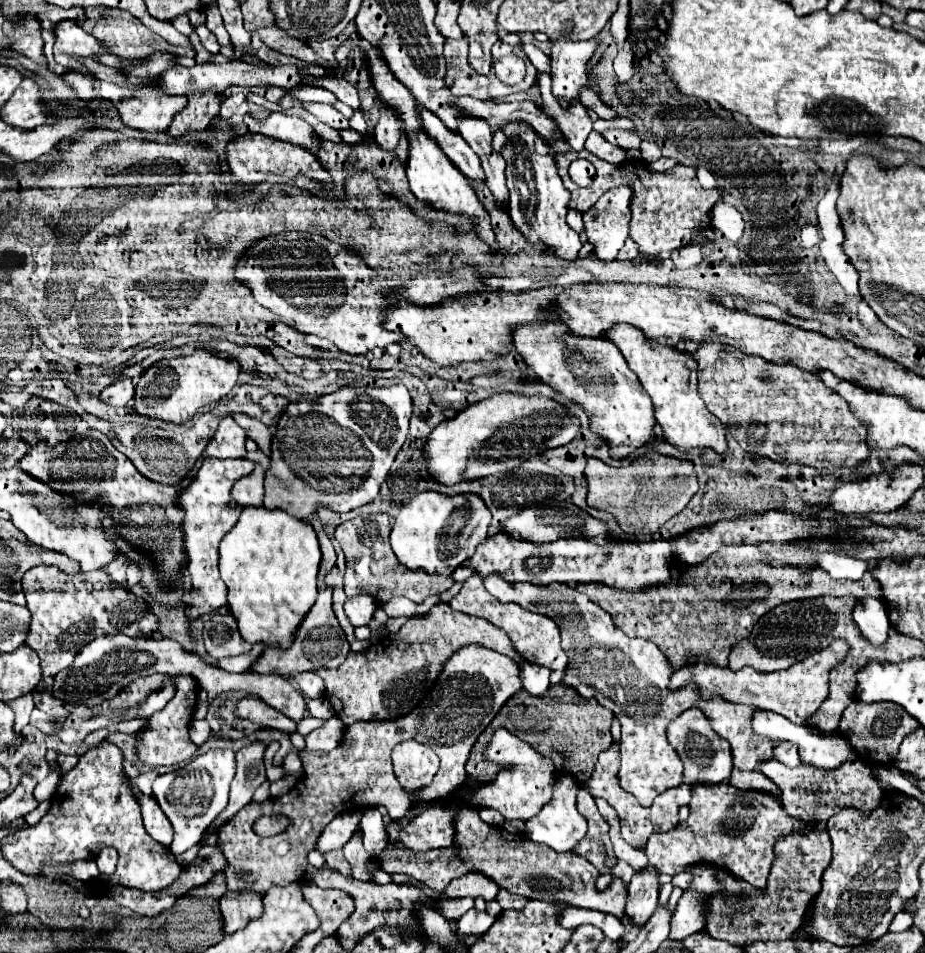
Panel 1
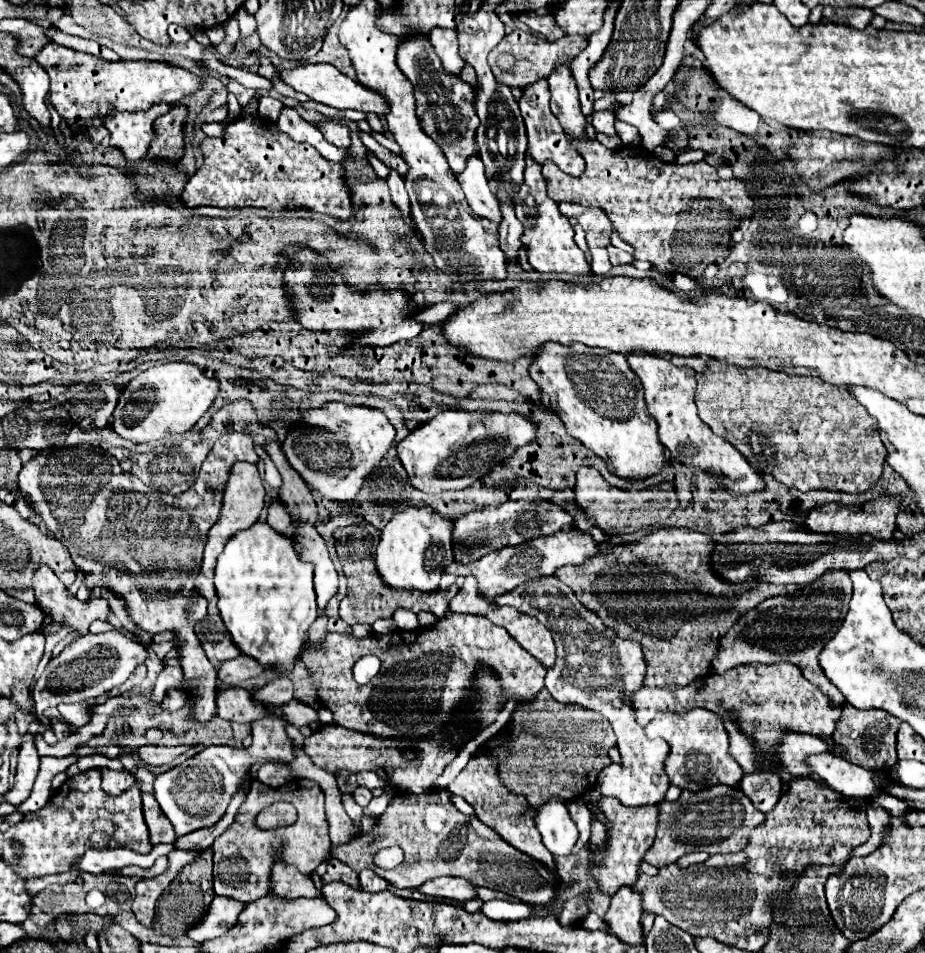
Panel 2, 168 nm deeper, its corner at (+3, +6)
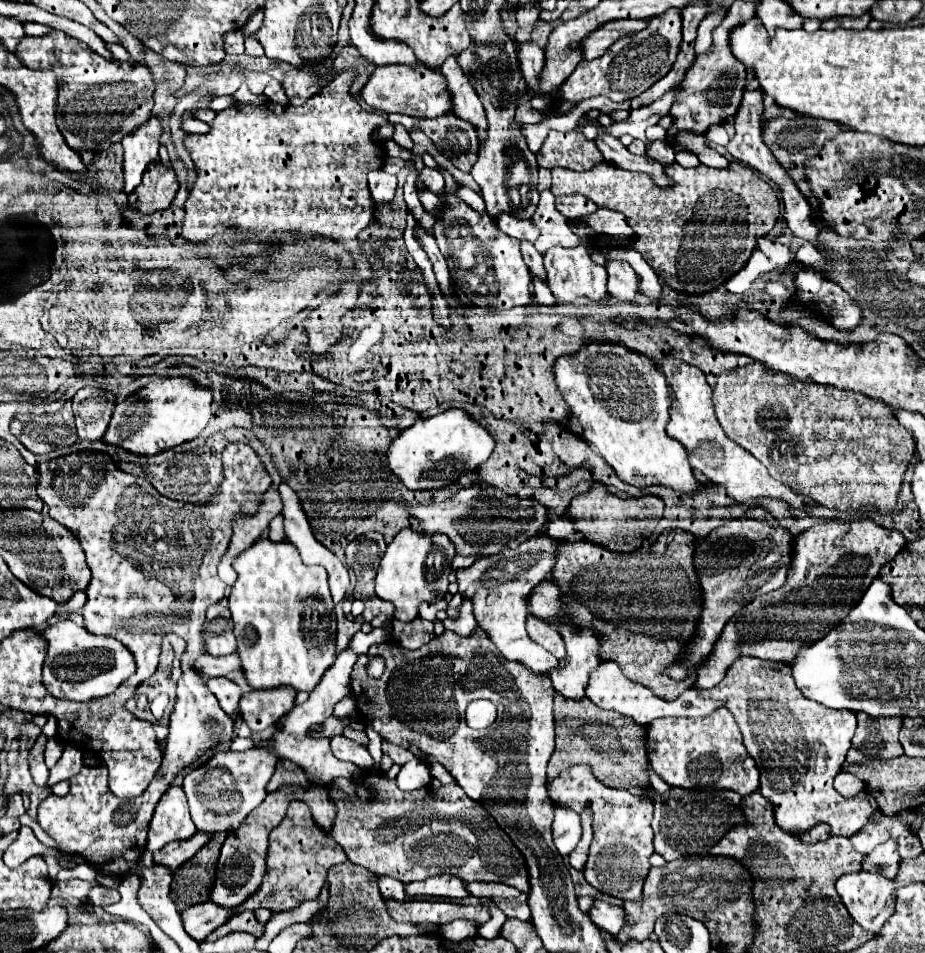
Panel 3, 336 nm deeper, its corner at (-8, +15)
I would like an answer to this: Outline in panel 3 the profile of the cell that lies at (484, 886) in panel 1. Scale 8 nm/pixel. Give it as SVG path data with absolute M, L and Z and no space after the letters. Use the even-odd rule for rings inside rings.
M439 874L423 882L411 882L405 886L409 896L437 896L437 898L467 898L467 884L459 876Z

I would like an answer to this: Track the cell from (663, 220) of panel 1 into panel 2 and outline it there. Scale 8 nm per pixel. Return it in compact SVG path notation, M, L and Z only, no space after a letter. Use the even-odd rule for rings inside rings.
M584 139L584 141L572 141L580 155L586 161L586 171L580 177L572 177L562 173L552 161L546 161L542 165L544 179L548 181L548 197L552 201L570 201L580 203L586 207L600 207L604 213L608 213L608 219L612 221L614 229L618 231L620 239L630 243L634 247L634 259L636 261L648 261L654 269L658 269L664 275L682 273L690 279L700 279L704 275L704 269L708 265L706 249L710 247L730 247L732 231L738 229L740 219L750 219L754 215L754 201L746 187L746 181L732 177L722 179L716 171L716 167L708 165L706 161L688 163L688 165L672 165L656 159L654 153L642 149L642 147L624 147L620 151L610 151L596 139Z

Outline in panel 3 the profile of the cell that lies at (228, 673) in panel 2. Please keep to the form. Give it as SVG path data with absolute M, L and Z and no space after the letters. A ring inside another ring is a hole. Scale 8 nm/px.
M237 652L229 656L221 656L221 658L207 654L207 656L199 656L197 660L199 660L199 672L203 672L207 680L215 676L229 676L231 672L241 670L241 658Z

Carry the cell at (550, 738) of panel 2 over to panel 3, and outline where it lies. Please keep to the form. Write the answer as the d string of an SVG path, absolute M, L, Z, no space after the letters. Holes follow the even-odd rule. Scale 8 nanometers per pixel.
M613 714L613 724L581 722L575 718L557 720L555 722L555 752L547 766L547 782L555 780L559 772L571 766L587 764L593 776L605 786L629 788L633 794L641 794L639 784L649 784L647 774L645 774L647 750L643 744L643 734L645 734L643 726L635 724L635 720L621 714Z

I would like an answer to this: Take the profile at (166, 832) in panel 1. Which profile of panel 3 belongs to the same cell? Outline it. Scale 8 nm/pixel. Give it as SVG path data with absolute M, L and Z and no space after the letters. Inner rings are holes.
M171 786L159 800L147 838L147 850L157 852L173 840L187 840L195 834L195 824L189 816L187 800L179 786Z

